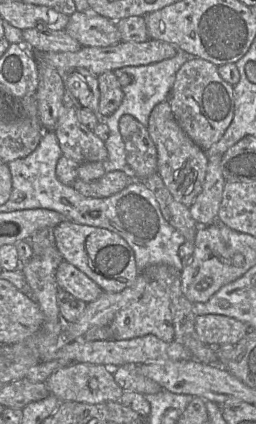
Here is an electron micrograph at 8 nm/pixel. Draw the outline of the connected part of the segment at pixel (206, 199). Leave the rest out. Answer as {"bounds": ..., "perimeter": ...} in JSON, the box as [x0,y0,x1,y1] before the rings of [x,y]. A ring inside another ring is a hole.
{"bounds":[189,156,226,227],"perimeter":[[[221,156],[208,158],[202,190],[189,206],[192,218],[200,227],[218,222],[218,210],[226,182],[221,172]]]}

